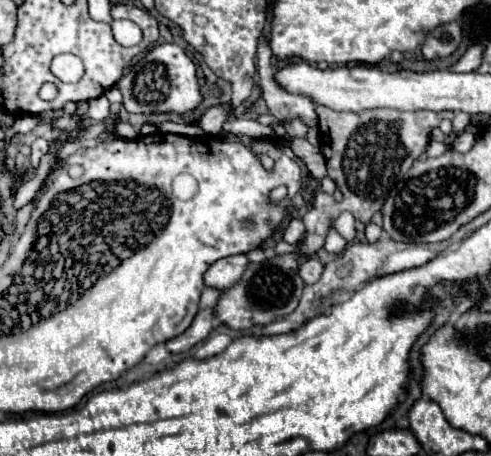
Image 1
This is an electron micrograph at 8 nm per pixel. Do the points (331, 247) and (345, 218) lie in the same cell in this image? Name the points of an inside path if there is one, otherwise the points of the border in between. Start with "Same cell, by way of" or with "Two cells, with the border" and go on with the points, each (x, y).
Two cells, with the border (333, 223), (334, 227), (338, 230), (338, 233), (340, 233), (340, 235), (342, 235), (342, 237), (346, 239), (347, 244)

